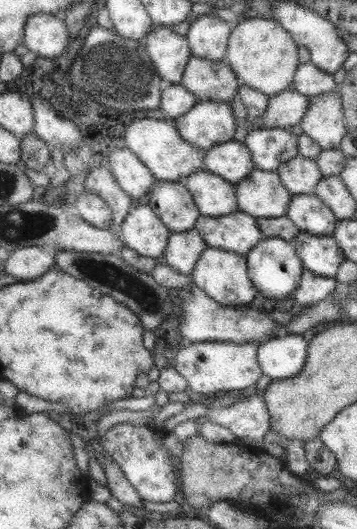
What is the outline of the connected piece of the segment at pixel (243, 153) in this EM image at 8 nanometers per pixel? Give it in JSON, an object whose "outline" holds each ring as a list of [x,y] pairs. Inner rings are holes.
{"outline":[[[234,140],[208,149],[203,159],[204,170],[233,184],[248,177],[254,168],[248,149]]]}

